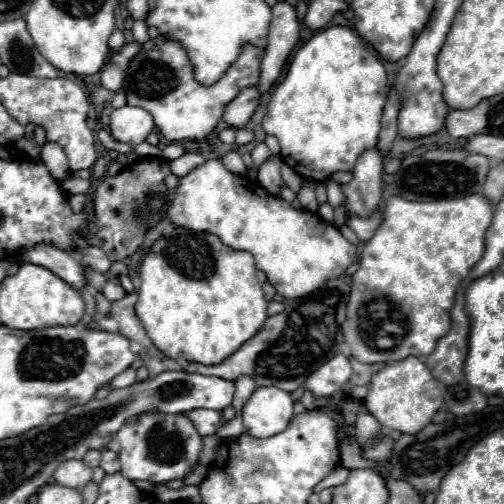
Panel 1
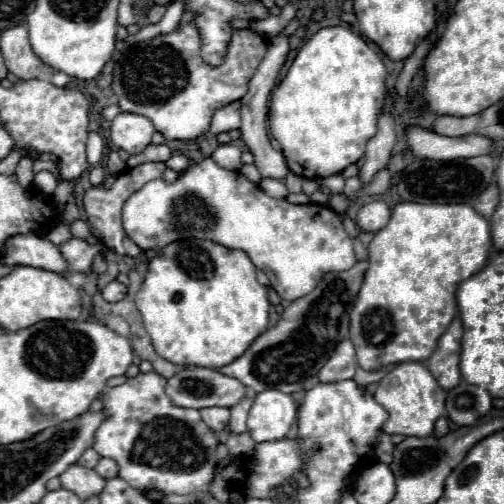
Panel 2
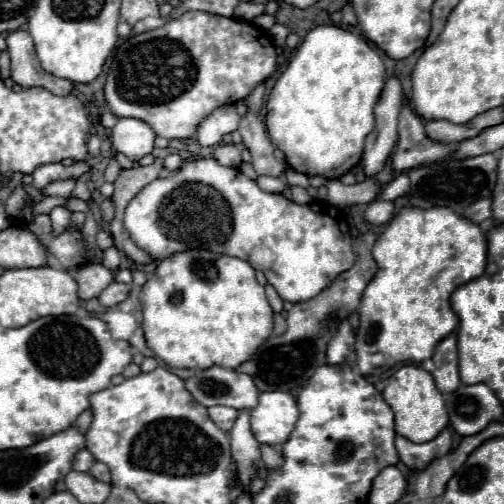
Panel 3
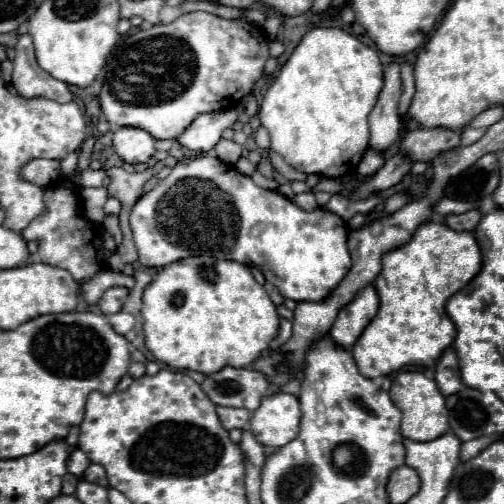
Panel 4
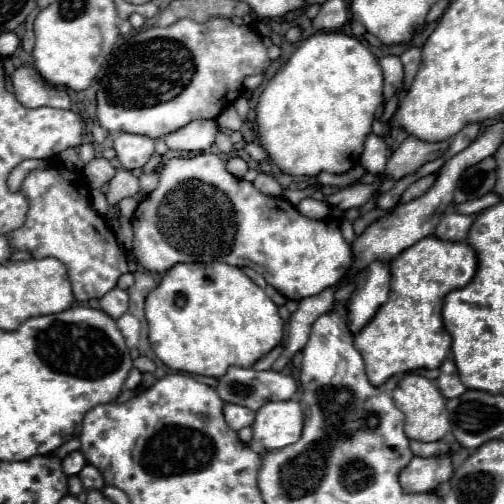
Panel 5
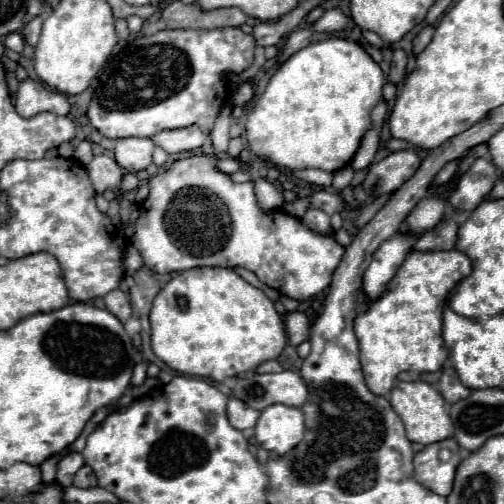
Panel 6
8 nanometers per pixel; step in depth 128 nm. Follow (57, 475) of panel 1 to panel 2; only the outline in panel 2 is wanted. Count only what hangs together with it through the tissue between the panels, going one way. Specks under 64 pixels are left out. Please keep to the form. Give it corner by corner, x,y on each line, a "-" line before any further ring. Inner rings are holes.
80,464
68,466
68,470
60,474
60,482
62,488
74,492
82,500
90,496
98,496
104,490
104,478
96,470
84,468

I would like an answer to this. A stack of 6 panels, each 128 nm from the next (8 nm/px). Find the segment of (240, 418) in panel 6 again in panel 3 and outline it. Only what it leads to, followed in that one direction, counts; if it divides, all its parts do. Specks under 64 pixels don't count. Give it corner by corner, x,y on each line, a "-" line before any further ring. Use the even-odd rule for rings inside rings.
212,406
212,408
208,408
208,416
212,418
212,422
220,430
228,432
234,426
234,420
236,420
238,412
234,408
228,408
228,406

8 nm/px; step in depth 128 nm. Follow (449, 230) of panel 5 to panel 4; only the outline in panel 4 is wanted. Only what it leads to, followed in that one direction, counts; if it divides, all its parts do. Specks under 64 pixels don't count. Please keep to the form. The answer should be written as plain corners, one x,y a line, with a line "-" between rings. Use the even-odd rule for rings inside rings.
468,210
464,214
450,214
444,218
444,222
454,228
454,230
468,230
472,232
476,228
476,224
480,222
482,218
482,212
480,210

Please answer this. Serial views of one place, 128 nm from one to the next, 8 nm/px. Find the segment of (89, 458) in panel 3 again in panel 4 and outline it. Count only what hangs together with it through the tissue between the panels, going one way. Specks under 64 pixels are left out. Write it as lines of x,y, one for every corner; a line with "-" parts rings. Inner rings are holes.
76,448
76,450
70,454
70,460
68,460
68,472
74,474
74,476
78,476
78,478
82,478
82,474
84,474
84,470
86,470
88,466
90,466
88,456
86,456
80,448

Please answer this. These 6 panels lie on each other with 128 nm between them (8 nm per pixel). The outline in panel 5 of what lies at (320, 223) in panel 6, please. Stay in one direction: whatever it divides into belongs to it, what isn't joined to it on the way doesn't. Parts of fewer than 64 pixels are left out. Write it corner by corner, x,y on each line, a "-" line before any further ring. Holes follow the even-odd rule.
304,198
296,208
298,208
300,214
314,218
314,220
322,220
322,218
330,216
330,206
326,202
314,200
314,198

